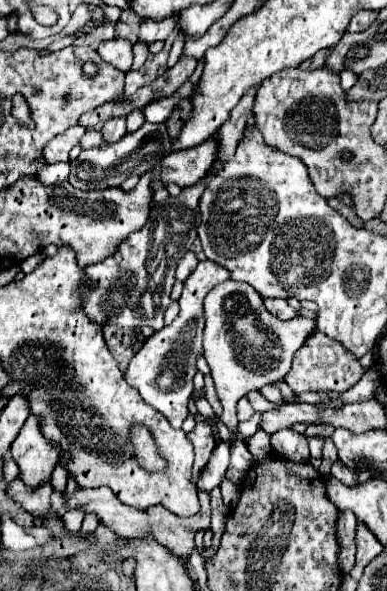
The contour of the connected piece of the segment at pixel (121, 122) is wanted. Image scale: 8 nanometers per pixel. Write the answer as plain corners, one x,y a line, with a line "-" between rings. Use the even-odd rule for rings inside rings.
114,117
102,125
102,135
106,141
118,141
126,133
126,117

